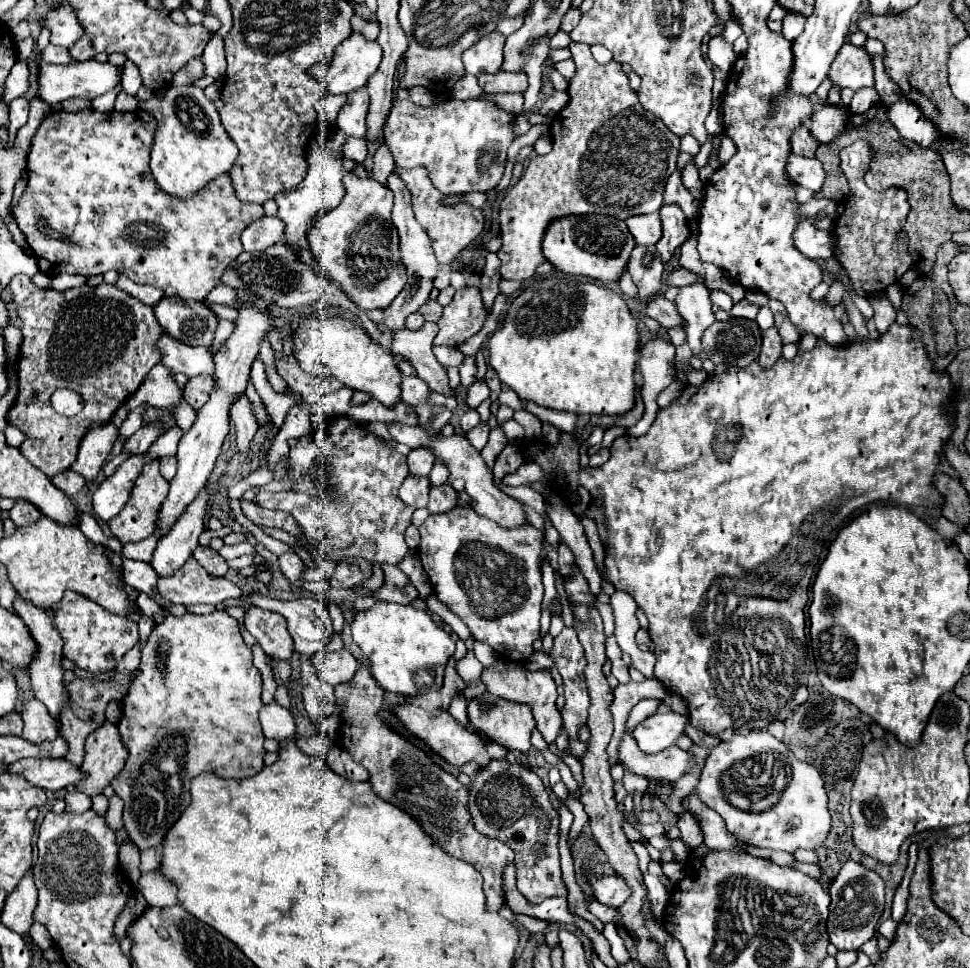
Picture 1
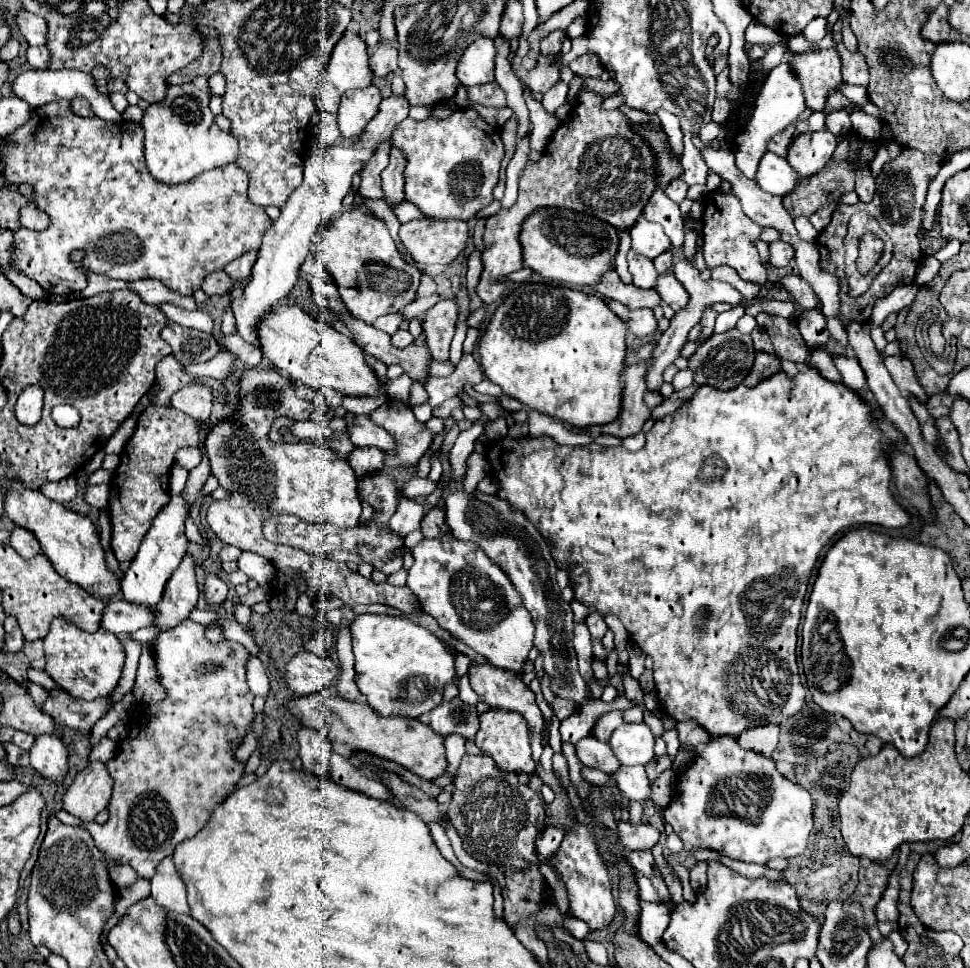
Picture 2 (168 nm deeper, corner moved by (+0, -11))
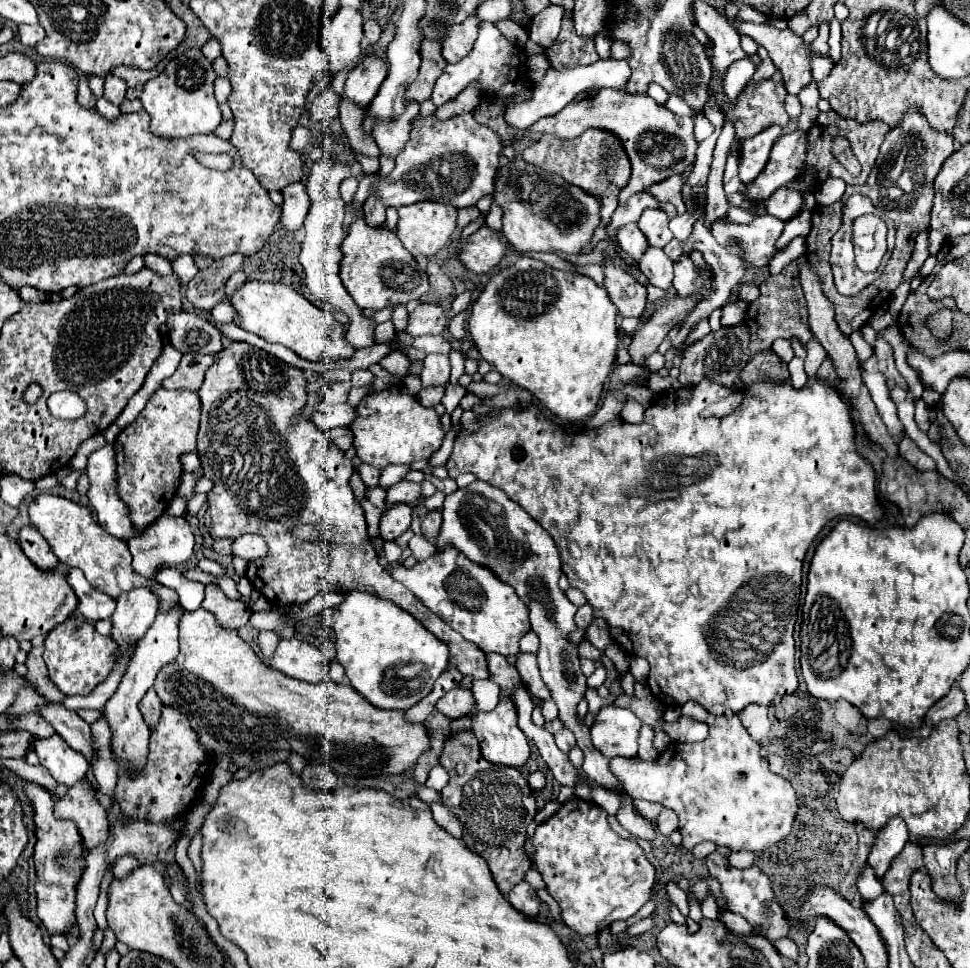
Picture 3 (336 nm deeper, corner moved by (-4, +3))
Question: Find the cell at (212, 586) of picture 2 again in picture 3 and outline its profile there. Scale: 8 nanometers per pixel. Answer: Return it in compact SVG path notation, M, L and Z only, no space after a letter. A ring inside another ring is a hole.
M215 583L207 585L205 601L201 607L207 609L209 613L213 613L217 617L217 621L227 629L239 629L251 617L251 611L247 605L243 605L241 601L229 599Z

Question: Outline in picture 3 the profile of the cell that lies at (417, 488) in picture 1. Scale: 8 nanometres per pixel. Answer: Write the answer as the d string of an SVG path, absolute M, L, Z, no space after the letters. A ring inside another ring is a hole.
M395 503L391 509L381 517L379 529L385 541L397 539L403 531L407 531L411 525L411 507L407 503Z

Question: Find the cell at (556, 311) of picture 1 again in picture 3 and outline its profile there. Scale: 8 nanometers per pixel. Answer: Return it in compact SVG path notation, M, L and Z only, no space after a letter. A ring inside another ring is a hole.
M519 257L507 269L491 277L483 293L473 303L469 317L469 333L485 361L499 371L507 381L527 389L551 413L567 423L585 421L595 415L601 403L605 379L609 377L619 343L617 307L609 301L609 293L593 279L569 275L567 271L545 265L539 259Z

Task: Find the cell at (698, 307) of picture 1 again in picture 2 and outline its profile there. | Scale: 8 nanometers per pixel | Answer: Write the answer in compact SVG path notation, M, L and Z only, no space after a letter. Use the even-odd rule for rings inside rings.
M661 273L653 285L653 289L659 293L659 297L673 309L679 311L681 307L685 307L685 303L689 301L681 287L681 283L677 283L677 279L673 279L671 273Z

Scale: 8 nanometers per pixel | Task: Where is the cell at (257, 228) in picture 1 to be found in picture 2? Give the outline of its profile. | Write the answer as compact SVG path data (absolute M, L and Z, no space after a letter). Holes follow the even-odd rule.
M249 253L249 255L241 255L239 259L235 259L233 263L229 263L223 271L235 281L235 283L243 283L245 279L249 279L251 275L251 267L253 267L253 259L257 259L257 253Z

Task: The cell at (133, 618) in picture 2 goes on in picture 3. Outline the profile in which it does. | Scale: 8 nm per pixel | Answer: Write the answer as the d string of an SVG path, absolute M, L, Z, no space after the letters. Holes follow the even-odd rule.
M67 569L67 581L75 589L75 595L79 597L79 613L87 621L109 619L113 615L117 599L93 589L93 585L89 585L89 581L79 569Z

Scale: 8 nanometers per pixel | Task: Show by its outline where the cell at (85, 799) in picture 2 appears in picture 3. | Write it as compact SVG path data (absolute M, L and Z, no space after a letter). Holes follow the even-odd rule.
M87 779L69 787L67 795L55 803L55 815L59 819L73 819L79 827L87 849L103 843L109 835L107 811L95 797L95 787Z

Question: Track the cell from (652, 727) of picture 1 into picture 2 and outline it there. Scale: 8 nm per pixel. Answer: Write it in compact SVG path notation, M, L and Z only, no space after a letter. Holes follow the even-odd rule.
M623 723L609 739L613 755L623 765L647 765L653 759L655 737L647 723Z

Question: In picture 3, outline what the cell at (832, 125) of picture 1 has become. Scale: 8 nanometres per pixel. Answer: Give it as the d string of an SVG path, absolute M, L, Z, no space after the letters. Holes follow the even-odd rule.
M797 129L793 133L781 135L771 149L771 157L765 171L753 183L747 185L745 195L753 201L765 201L779 187L797 179L801 175L801 169L805 167L807 149L809 131Z

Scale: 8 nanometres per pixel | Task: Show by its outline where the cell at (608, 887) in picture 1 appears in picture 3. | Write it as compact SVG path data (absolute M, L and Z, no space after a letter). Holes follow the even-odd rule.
M581 799L563 803L563 807L549 821L537 827L533 843L537 849L533 863L543 875L549 895L559 903L563 921L579 935L603 931L613 921L627 921L649 901L649 891L655 881L655 867L647 861L645 851L637 845L637 841L623 839L609 827L607 813L595 803Z

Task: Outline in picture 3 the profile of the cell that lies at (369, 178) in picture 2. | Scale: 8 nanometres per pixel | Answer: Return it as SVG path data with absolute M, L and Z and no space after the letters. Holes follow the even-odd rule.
M373 193L373 197L367 197L365 199L365 205L363 205L363 211L365 211L365 221L373 227L379 227L385 223L385 209L387 205L379 203L377 201L377 193Z

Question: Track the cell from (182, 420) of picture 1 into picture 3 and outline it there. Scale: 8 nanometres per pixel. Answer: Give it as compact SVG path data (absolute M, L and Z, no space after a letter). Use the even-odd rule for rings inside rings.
M191 451L191 453L185 453L185 457L181 457L181 465L185 471L195 471L201 467L201 461L199 461L199 455L197 451Z

